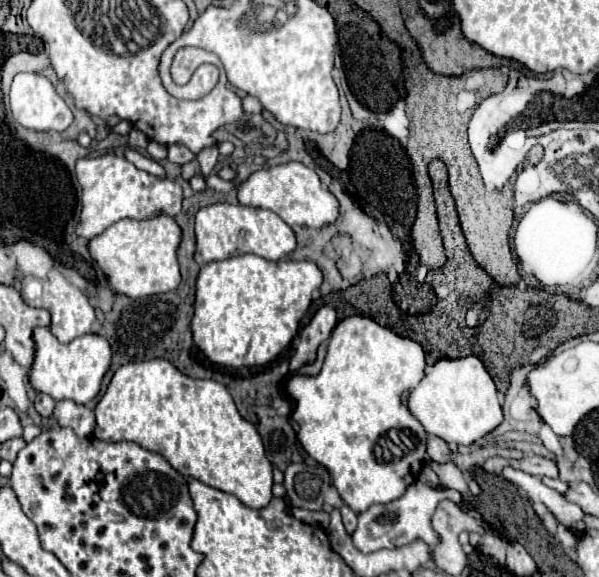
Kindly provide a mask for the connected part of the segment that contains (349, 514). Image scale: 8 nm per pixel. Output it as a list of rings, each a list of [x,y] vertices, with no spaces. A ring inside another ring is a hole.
[[[342,505],[340,507],[340,513],[342,513],[342,521],[344,521],[346,531],[348,533],[354,533],[354,529],[356,529],[356,513],[348,505]]]

